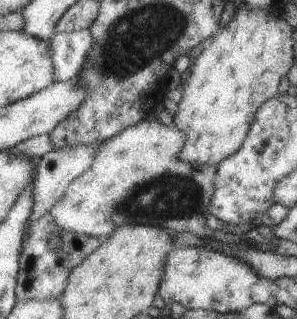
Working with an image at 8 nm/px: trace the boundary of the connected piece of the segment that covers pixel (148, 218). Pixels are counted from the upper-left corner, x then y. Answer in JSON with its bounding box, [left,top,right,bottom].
[48,114,218,238]

